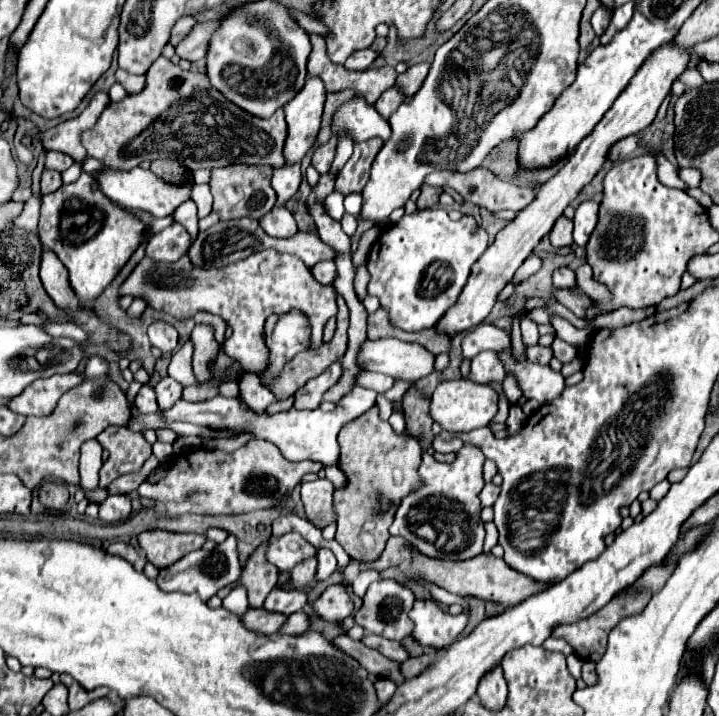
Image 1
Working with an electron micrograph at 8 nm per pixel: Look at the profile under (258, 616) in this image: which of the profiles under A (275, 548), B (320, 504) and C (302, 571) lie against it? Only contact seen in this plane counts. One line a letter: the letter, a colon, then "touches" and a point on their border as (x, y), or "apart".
A: apart
B: apart
C: apart

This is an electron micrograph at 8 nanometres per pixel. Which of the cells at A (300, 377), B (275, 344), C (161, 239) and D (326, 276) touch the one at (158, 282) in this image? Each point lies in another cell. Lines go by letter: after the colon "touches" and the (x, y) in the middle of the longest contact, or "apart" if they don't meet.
A: touches (337, 306)
B: touches (283, 313)
C: touches (164, 262)
D: touches (318, 280)

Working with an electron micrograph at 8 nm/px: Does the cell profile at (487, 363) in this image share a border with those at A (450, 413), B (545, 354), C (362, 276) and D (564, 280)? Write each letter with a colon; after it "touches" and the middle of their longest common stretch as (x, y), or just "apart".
A: touches (478, 382)
B: apart
C: apart
D: apart

